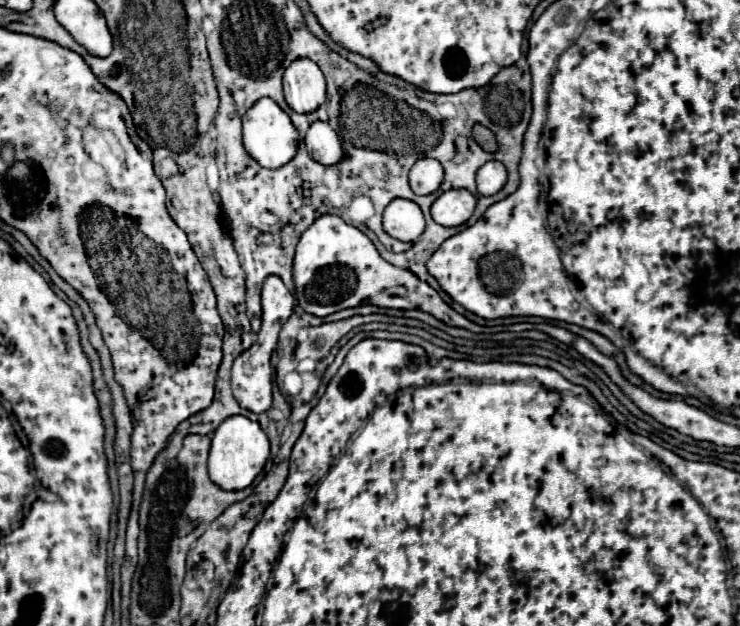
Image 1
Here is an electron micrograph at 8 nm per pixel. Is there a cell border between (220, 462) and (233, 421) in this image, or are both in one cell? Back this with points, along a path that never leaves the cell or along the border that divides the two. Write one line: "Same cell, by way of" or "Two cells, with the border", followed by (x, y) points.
Same cell, by way of (217, 455)

